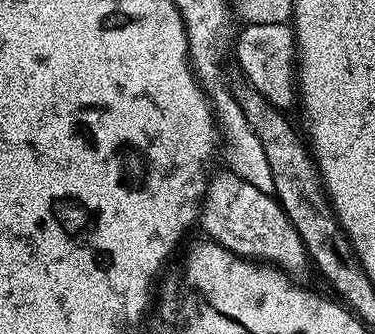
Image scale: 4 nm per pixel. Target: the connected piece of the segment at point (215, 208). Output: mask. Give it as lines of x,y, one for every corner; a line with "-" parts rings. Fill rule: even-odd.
221,168
218,174
210,176
199,210
205,213
201,226
209,233
206,235
228,250
242,256
258,256
279,268
290,268
307,260
301,234
296,232
277,198
255,188
255,184
247,184
234,170

